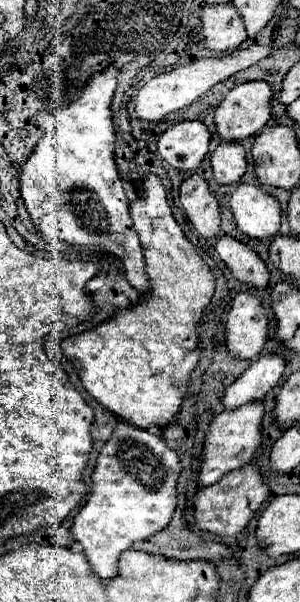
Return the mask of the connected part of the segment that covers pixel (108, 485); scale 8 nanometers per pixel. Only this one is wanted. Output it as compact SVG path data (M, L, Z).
M120 422L120 426L114 428L112 438L104 444L98 456L98 462L92 474L92 490L88 494L88 500L72 524L72 534L76 542L84 546L84 554L100 578L118 576L118 556L124 550L130 550L134 542L148 540L150 536L154 536L156 532L164 530L170 524L172 514L178 504L176 484L180 478L180 472L182 472L182 466L180 466L178 454L170 450L158 436L146 430L128 426L126 422Z

